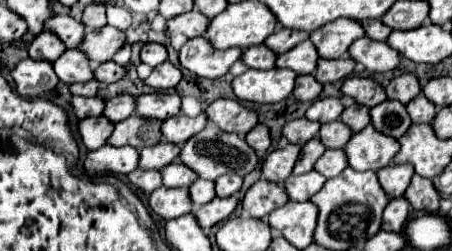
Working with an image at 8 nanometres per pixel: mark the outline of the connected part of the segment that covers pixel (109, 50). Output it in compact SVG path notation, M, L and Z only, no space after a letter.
M106 25L102 29L88 31L78 49L84 51L86 57L90 59L90 63L96 67L104 61L110 61L114 57L114 53L124 45L124 41L126 41L124 31Z

